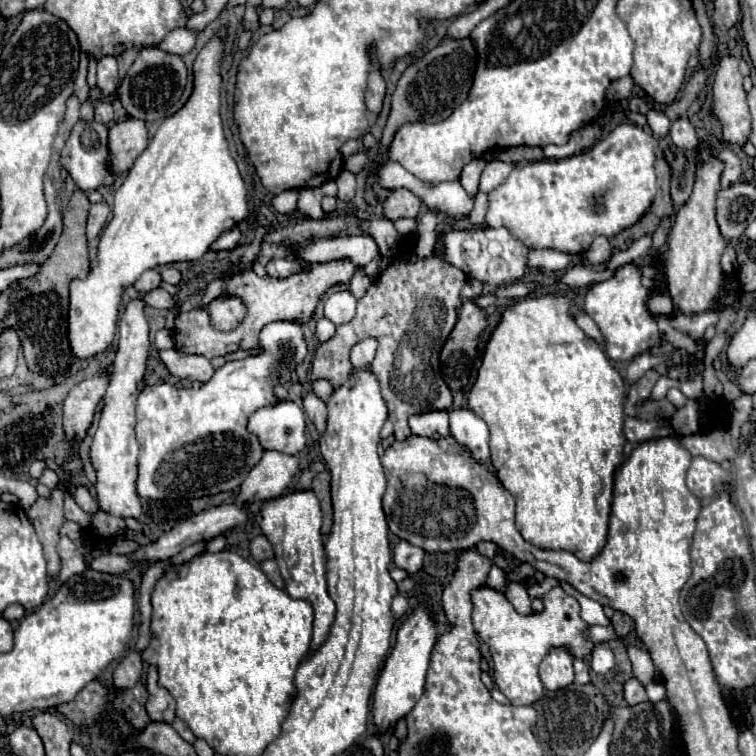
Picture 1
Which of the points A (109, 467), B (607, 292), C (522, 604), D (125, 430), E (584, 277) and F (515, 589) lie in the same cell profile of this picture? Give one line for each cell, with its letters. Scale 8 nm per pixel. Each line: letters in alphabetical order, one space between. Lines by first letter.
A D
B
C F
E

